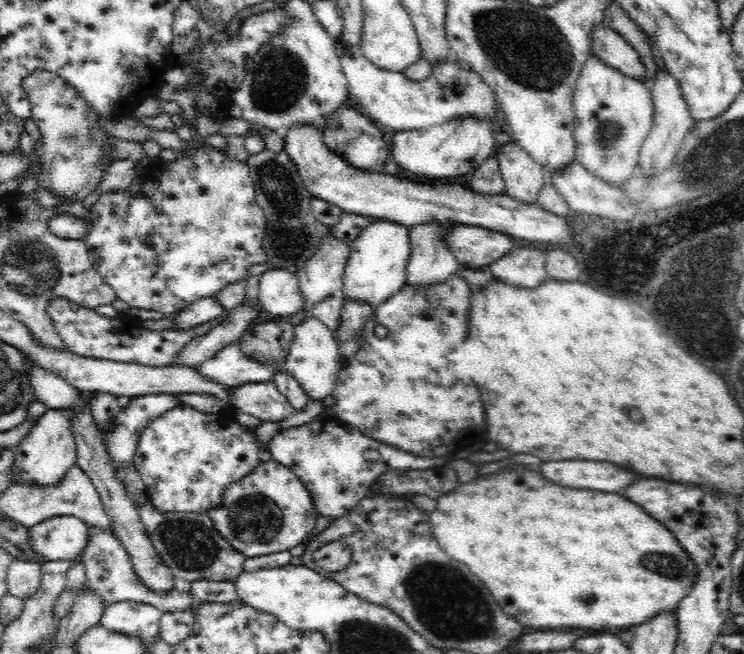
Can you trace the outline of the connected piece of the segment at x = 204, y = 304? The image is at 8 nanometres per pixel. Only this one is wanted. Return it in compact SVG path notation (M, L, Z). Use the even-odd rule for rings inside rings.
M204 296L190 304L186 309L180 311L175 318L173 328L191 331L193 326L204 322L215 322L221 318L225 311L218 301L218 296Z

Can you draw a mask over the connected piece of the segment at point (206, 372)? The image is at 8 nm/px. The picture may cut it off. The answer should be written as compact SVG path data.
M236 343L225 346L212 358L192 367L206 379L231 389L246 383L271 381L275 374L272 365L252 361Z

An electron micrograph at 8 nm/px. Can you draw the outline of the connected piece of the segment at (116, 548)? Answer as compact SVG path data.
M89 526L90 528L90 542L84 550L84 554L81 556L81 562L84 565L85 576L87 578L86 584L93 590L102 605L104 605L104 611L111 604L119 603L122 601L132 601L142 604L149 604L150 606L158 608L163 613L190 610L195 611L199 606L200 602L196 600L190 592L182 593L174 589L167 591L166 593L156 593L156 591L150 591L150 588L146 587L138 575L134 573L134 567L130 562L130 555L128 551L122 547L115 536L107 534L94 526Z

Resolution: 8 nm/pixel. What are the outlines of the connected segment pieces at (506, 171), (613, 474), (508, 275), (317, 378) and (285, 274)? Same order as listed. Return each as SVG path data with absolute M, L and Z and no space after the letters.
M512 139L502 141L496 159L505 182L503 192L520 202L535 202L547 177L543 167Z
M562 460L540 466L542 474L568 488L588 488L600 492L618 492L636 480L636 474L610 462L592 460Z
M514 246L508 254L494 260L487 269L492 271L495 278L514 286L536 288L545 278L546 254L536 248Z
M312 315L296 325L294 332L295 337L291 342L282 370L300 383L300 387L306 391L310 401L324 402L324 399L333 391L338 371L342 368L339 362L339 346L336 343L336 337L334 337L333 331Z
M268 269L258 276L258 298L269 317L278 318L304 310L304 299L295 270Z

